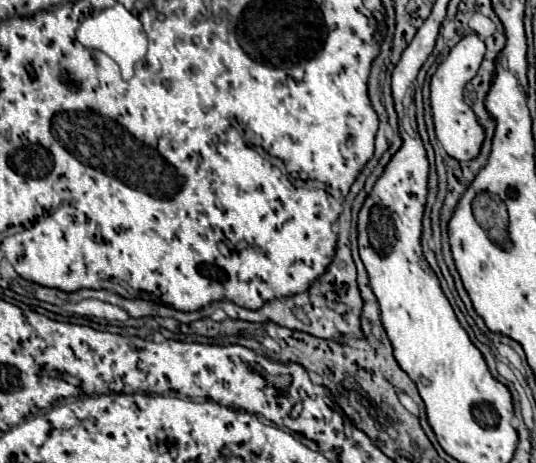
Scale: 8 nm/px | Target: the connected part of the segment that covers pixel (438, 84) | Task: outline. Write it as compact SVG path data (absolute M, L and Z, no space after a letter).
M468 34L450 50L450 54L438 66L430 82L430 106L436 138L440 140L442 148L456 160L472 160L478 154L484 140L484 130L476 122L476 116L470 110L470 106L464 102L464 86L476 76L482 58L484 42L476 34Z

